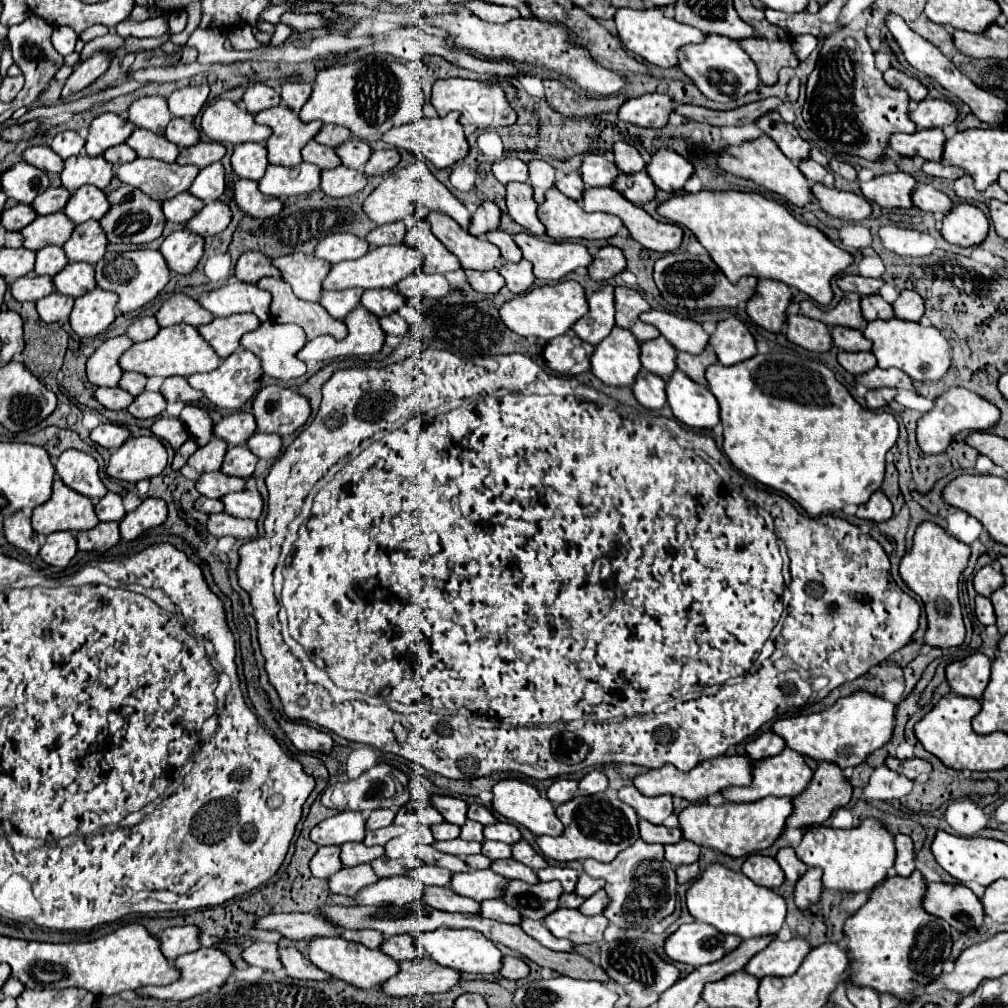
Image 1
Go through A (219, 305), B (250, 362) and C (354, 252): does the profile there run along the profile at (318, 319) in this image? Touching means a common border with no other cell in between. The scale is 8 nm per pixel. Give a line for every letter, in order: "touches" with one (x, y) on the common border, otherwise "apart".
A: touches (271, 298)
B: apart
C: apart

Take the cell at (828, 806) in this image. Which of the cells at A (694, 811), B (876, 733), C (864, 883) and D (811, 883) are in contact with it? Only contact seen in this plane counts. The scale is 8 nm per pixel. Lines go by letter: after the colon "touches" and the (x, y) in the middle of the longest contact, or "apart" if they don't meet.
A: touches (789, 814)
B: touches (832, 762)
C: touches (814, 825)
D: apart

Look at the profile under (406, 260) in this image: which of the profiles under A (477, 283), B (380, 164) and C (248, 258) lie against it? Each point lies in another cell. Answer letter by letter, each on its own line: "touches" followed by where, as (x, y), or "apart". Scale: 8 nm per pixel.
A: apart
B: apart
C: apart

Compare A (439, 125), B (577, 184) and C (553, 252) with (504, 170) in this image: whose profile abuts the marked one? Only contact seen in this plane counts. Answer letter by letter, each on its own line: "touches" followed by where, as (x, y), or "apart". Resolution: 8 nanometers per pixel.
A: apart
B: apart
C: apart

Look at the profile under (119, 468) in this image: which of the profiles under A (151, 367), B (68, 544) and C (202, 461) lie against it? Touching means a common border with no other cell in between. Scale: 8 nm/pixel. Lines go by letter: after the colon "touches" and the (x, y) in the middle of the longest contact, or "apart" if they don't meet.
A: apart
B: apart
C: apart

